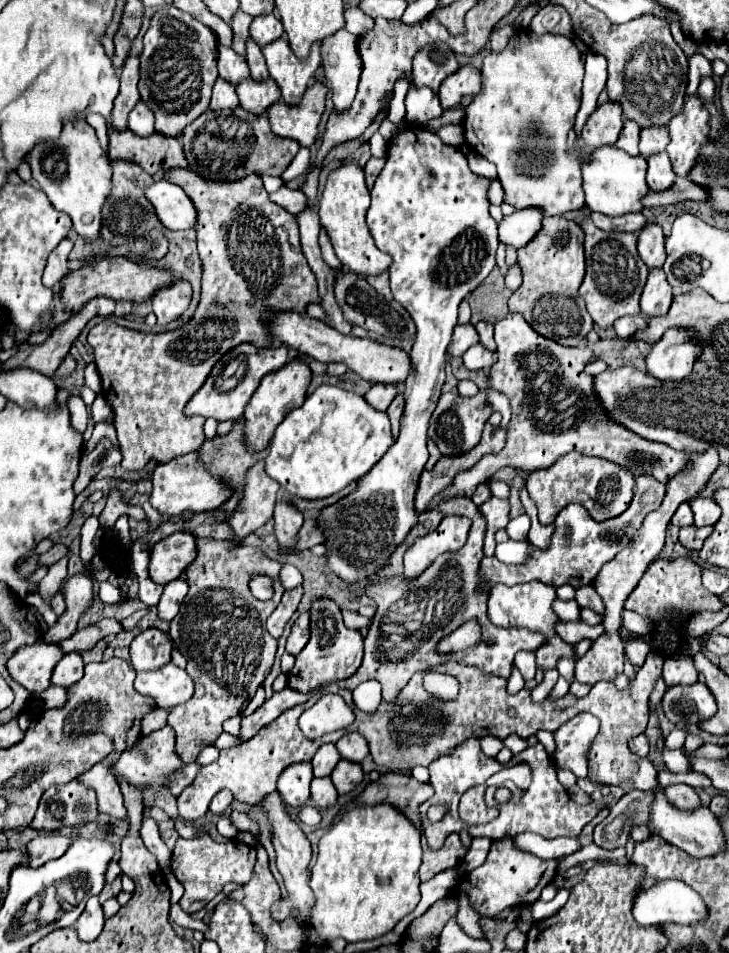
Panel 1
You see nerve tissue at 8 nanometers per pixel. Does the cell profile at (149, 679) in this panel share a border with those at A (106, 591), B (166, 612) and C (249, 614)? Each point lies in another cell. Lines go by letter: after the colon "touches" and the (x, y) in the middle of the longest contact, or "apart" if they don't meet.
A: apart
B: apart
C: touches (193, 691)

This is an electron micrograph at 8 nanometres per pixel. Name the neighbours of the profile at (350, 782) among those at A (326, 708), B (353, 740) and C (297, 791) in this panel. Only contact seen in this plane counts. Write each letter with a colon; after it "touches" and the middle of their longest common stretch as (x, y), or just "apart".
A: apart
B: touches (350, 760)
C: apart

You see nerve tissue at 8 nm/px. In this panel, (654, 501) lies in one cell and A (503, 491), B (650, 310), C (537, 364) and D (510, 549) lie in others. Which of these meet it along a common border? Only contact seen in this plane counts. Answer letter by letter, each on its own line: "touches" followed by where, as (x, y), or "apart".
A: apart
B: apart
C: touches (653, 476)
D: touches (514, 563)

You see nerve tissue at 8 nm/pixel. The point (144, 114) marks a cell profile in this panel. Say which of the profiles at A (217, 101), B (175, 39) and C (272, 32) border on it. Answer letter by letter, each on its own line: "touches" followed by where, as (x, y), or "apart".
A: apart
B: touches (152, 111)
C: apart

